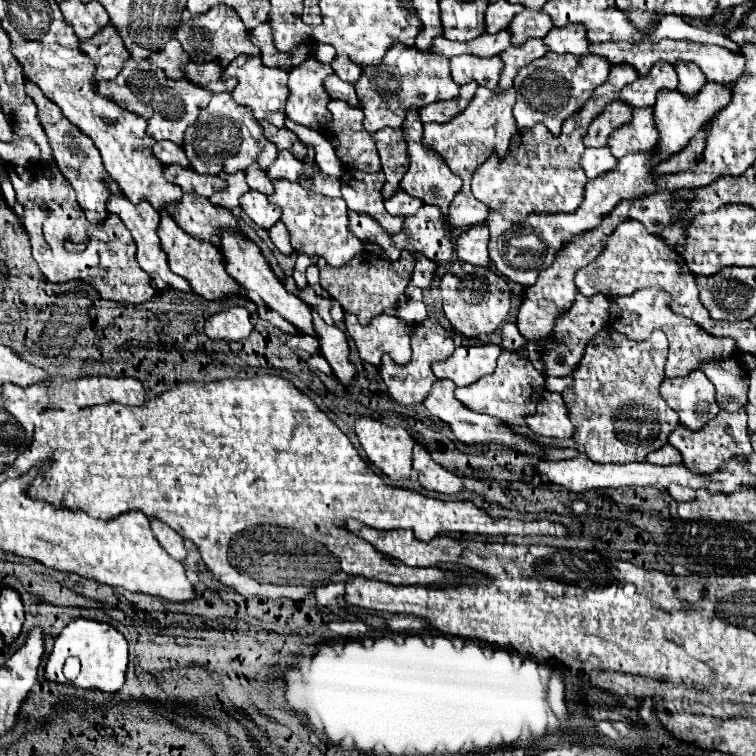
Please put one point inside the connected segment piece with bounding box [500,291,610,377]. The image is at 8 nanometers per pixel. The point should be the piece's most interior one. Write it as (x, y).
(559, 353)

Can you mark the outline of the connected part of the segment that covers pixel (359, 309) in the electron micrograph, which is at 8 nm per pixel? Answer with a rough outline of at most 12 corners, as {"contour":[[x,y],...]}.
{"contour":[[414,255],[322,257],[320,285],[362,325],[398,307]]}

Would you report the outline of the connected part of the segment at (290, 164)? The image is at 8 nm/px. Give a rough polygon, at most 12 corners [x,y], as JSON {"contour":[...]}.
{"contour":[[280,151],[268,167],[272,179],[294,181],[294,155]]}

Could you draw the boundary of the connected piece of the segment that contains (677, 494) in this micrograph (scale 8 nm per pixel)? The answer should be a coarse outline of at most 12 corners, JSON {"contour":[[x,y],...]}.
{"contour":[[682,485],[668,487],[676,501],[692,501],[696,489]]}

